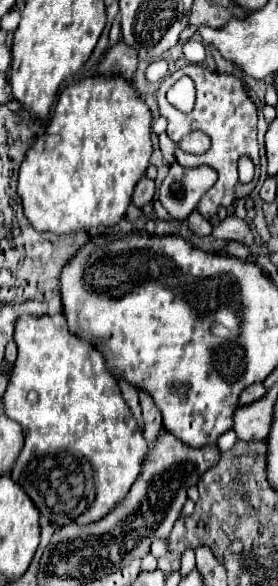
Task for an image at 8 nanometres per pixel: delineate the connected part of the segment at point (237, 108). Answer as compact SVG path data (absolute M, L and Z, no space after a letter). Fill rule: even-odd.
M190 64L184 66L182 70L174 72L172 76L164 78L160 88L156 90L156 102L158 102L158 110L160 116L166 118L168 126L166 126L166 134L168 138L178 144L186 134L194 132L194 130L202 130L212 138L212 146L206 154L194 156L194 154L186 154L176 146L176 162L184 168L198 168L198 166L210 166L218 172L218 180L216 184L210 188L210 192L204 194L204 198L198 204L200 214L206 220L212 220L220 208L228 208L232 202L250 196L250 192L254 190L256 180L242 184L238 180L238 170L236 170L236 162L240 156L248 154L256 168L258 168L258 144L256 144L256 122L258 122L258 110L256 104L252 102L252 98L244 92L244 86L238 78L234 76L226 76L226 74L218 74L218 72L210 72L204 66L198 64ZM180 76L190 76L196 84L196 106L190 114L182 114L180 110L176 110L172 104L168 104L166 100L166 90L180 78Z

